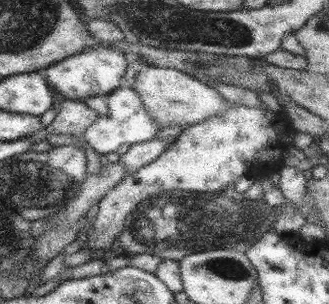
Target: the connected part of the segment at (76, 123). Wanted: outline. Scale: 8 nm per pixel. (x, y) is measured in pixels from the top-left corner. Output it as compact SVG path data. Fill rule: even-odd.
M60 99L55 119L47 132L80 138L86 129L101 115L81 100Z

